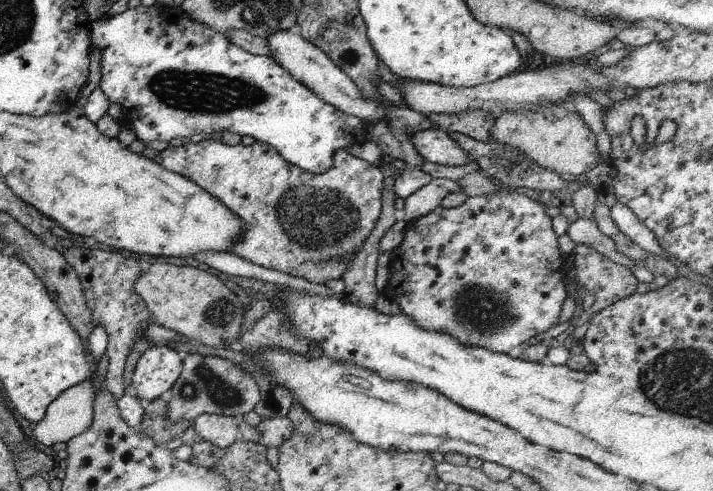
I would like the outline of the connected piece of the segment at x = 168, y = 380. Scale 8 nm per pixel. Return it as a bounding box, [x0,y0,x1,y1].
[130,347,182,403]

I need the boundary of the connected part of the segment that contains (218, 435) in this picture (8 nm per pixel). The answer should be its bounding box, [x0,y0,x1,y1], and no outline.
[193,415,240,449]

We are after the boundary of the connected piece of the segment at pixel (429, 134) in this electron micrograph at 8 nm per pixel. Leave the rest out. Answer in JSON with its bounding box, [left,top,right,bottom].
[411,127,474,165]

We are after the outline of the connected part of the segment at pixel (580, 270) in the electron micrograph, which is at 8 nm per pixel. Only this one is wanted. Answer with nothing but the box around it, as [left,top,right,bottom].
[572,244,639,313]

